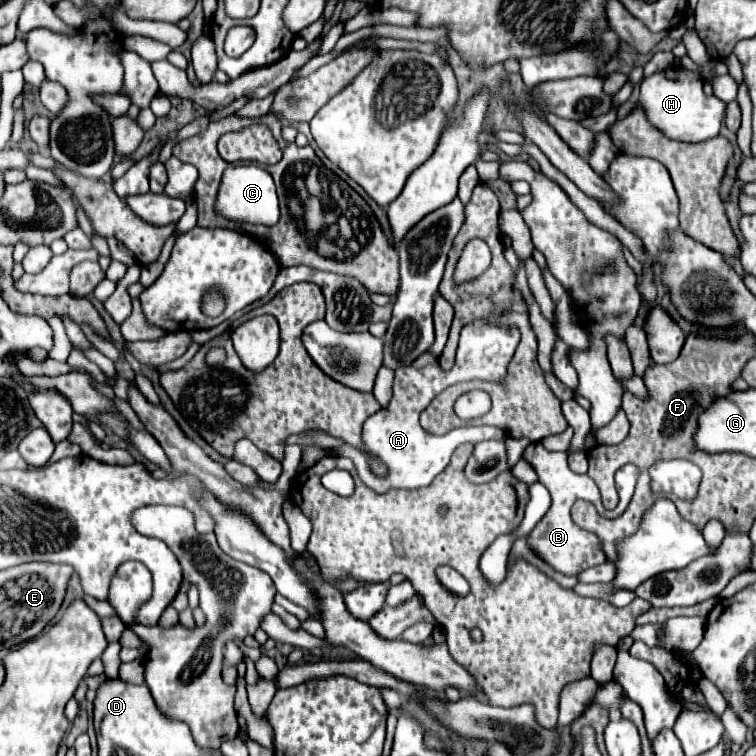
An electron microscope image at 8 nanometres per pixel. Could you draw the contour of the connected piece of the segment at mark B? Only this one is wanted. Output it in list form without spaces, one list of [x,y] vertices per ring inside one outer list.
[[[539,442],[529,444],[523,452],[523,458],[535,468],[535,472],[539,476],[539,482],[551,492],[551,500],[553,500],[549,512],[539,520],[539,524],[529,534],[531,548],[545,562],[549,562],[555,570],[559,570],[563,574],[579,574],[579,572],[583,572],[591,566],[597,566],[597,564],[605,562],[605,554],[601,550],[599,538],[595,534],[583,530],[581,526],[577,526],[571,518],[571,506],[577,500],[589,500],[601,516],[611,516],[611,510],[603,508],[597,484],[587,474],[581,476],[581,474],[575,474],[573,470],[569,470],[565,452],[549,452]]]

